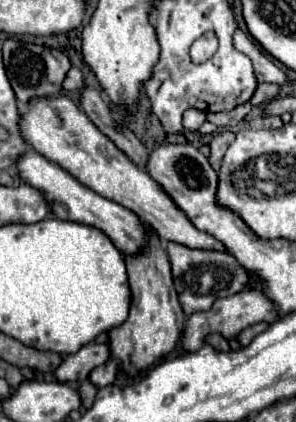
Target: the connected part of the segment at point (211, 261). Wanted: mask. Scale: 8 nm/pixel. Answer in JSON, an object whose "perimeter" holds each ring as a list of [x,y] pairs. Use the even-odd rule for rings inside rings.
{"perimeter":[[[168,242],[168,258],[172,266],[172,278],[174,286],[182,304],[182,310],[186,310],[186,316],[202,310],[210,310],[214,300],[232,296],[246,288],[248,274],[238,264],[238,260],[230,252],[206,252],[206,250],[192,250],[176,242]]]}

